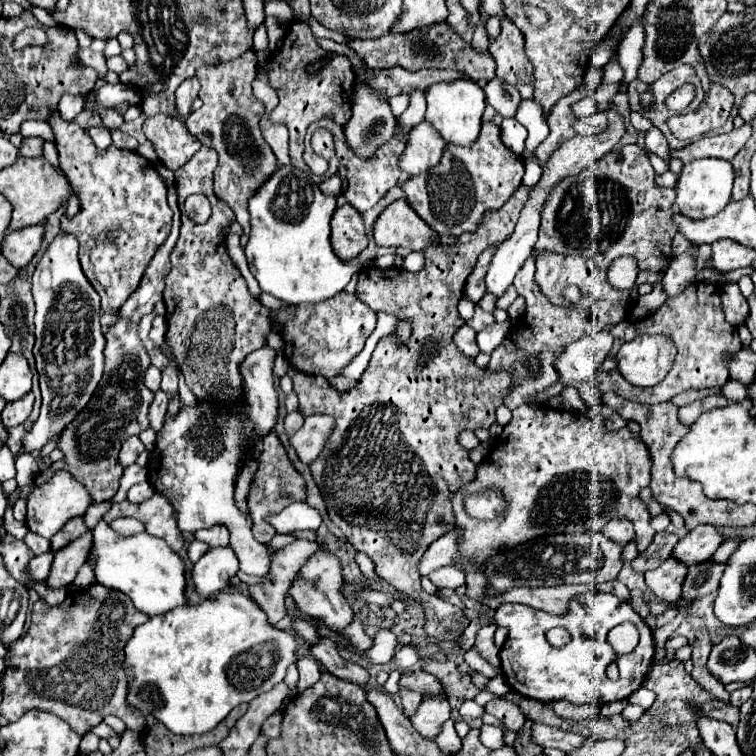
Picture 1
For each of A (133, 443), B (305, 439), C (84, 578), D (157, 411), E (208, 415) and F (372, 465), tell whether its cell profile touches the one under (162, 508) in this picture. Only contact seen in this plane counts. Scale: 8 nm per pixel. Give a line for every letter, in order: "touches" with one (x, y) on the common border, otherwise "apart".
A: apart
B: apart
C: apart
D: apart
E: touches (174, 509)
F: apart

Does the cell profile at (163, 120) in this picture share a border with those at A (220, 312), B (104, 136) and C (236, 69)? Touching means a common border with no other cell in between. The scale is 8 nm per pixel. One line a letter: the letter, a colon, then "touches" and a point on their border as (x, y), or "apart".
A: touches (189, 159)
B: apart
C: touches (192, 133)

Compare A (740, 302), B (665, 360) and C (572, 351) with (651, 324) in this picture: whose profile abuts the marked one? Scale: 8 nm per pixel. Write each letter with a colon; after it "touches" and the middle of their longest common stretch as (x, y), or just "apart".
A: touches (722, 310)
B: touches (667, 371)
C: touches (594, 376)

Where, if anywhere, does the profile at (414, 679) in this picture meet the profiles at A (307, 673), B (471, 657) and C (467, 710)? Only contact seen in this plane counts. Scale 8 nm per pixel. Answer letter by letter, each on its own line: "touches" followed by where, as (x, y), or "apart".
A: apart
B: apart
C: apart

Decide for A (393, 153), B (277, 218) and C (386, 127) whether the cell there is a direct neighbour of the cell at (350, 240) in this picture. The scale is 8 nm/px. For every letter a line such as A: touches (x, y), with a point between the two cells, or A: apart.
A: touches (354, 207)
B: touches (330, 240)
C: apart

